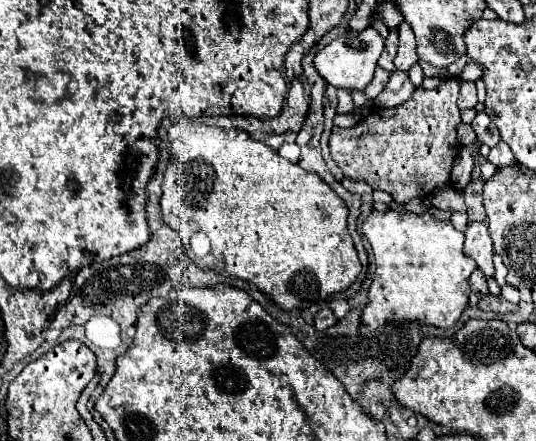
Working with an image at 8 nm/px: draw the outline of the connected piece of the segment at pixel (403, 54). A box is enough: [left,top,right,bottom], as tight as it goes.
[394,23,418,71]

